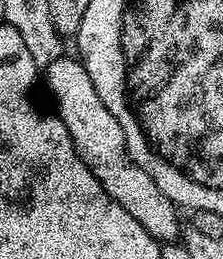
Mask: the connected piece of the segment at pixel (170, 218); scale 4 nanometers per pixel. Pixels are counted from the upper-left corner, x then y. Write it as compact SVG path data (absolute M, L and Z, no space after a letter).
M61 56L44 68L44 83L55 105L53 109L57 118L63 121L68 135L72 137L77 158L91 169L107 195L122 205L143 229L147 229L147 233L151 233L153 239L161 243L174 242L183 230L183 223L177 220L178 208L166 197L163 189L147 177L147 171L135 164L126 147L123 127L99 97L86 67L74 56Z

